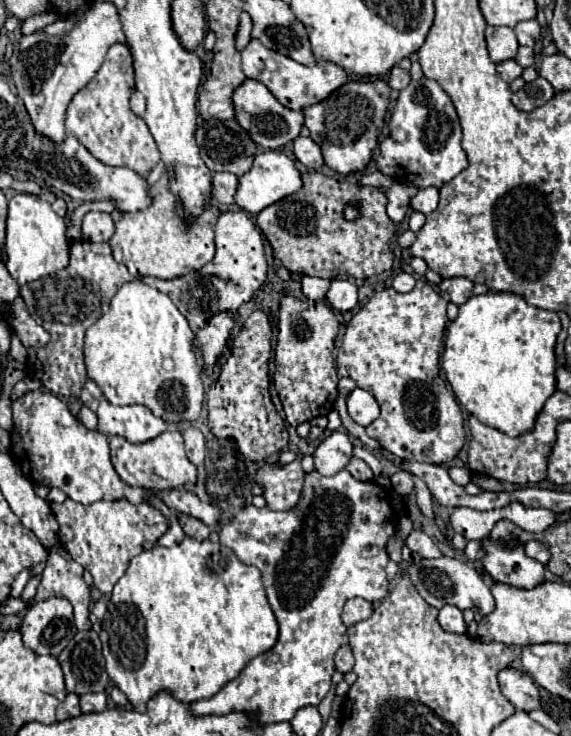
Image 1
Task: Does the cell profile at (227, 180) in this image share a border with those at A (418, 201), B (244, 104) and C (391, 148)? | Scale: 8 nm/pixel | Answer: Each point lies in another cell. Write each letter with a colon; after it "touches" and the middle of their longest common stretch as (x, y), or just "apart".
A: apart
B: apart
C: apart

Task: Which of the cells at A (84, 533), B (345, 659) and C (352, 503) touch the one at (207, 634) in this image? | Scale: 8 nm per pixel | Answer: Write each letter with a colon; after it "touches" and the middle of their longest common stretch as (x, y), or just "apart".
A: touches (129, 563)
B: apart
C: touches (270, 607)

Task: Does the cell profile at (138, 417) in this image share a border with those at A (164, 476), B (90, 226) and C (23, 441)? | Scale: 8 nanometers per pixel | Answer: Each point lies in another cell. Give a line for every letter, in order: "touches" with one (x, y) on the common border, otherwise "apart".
A: touches (140, 442)
B: apart
C: touches (102, 433)

